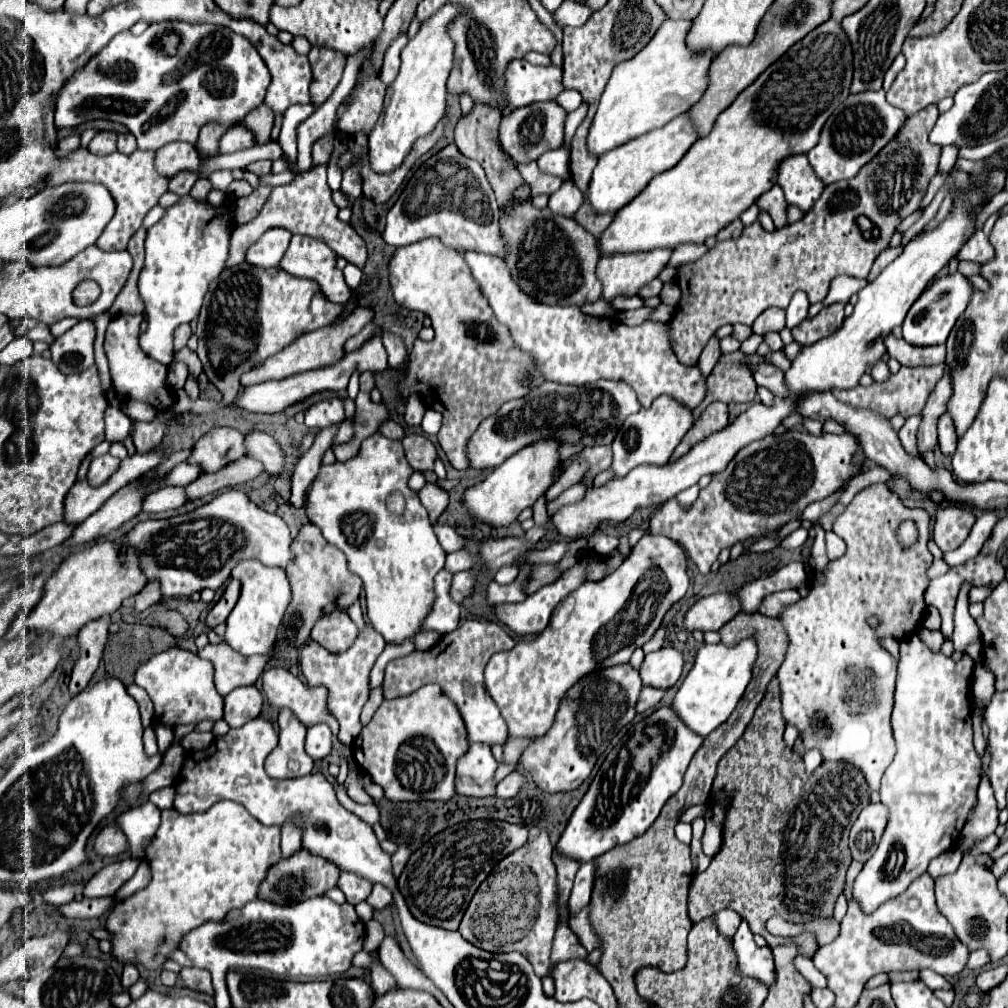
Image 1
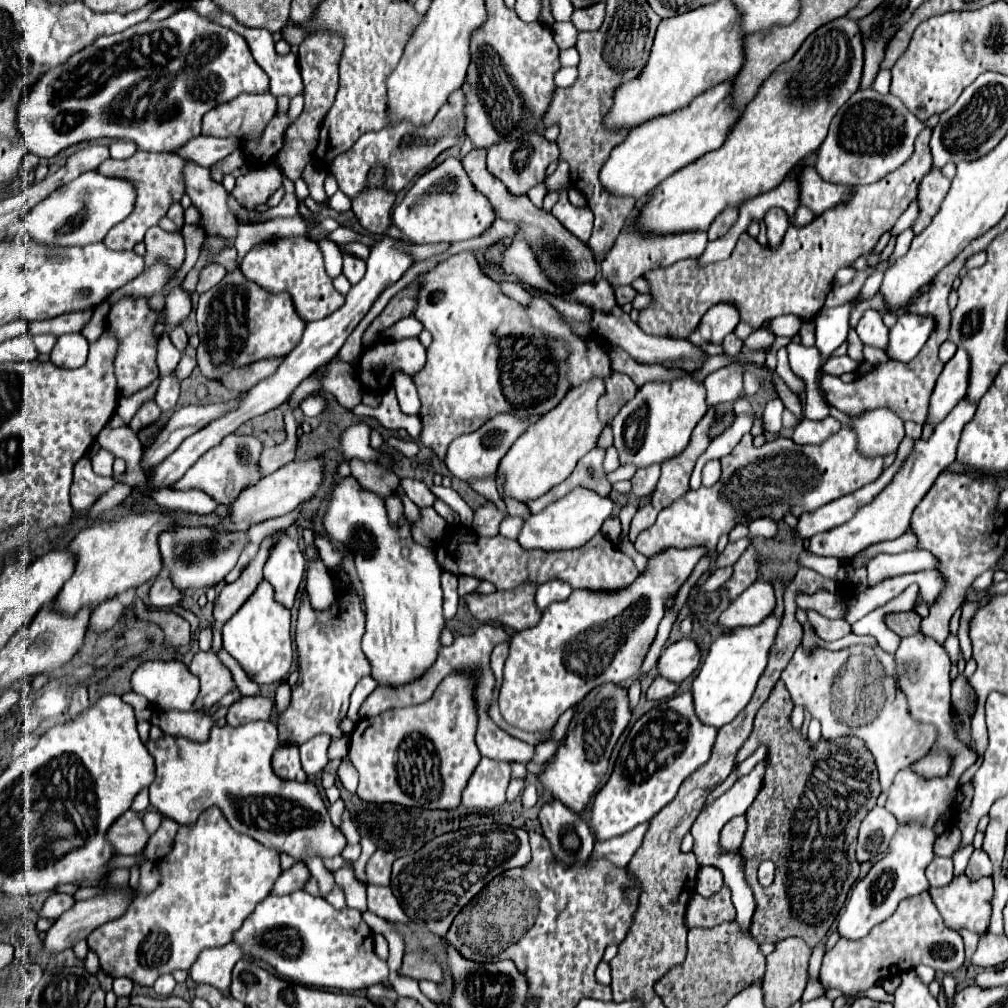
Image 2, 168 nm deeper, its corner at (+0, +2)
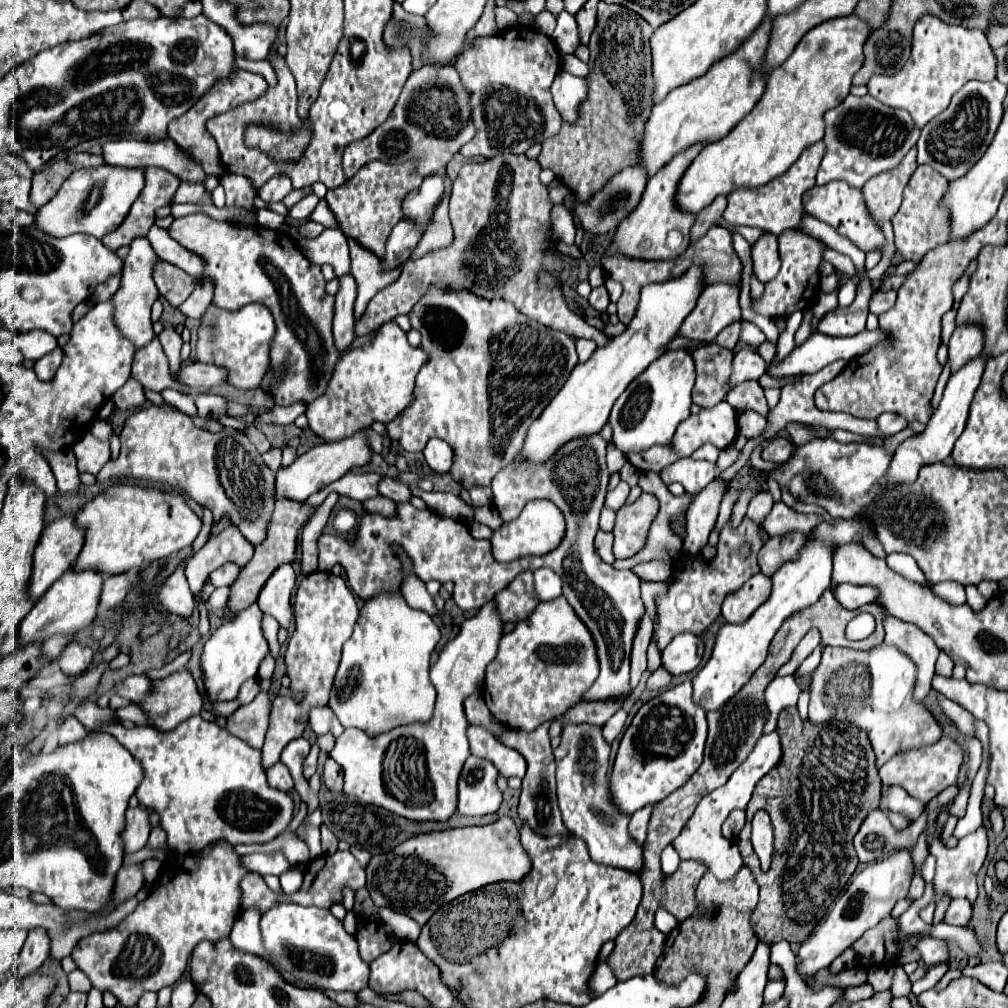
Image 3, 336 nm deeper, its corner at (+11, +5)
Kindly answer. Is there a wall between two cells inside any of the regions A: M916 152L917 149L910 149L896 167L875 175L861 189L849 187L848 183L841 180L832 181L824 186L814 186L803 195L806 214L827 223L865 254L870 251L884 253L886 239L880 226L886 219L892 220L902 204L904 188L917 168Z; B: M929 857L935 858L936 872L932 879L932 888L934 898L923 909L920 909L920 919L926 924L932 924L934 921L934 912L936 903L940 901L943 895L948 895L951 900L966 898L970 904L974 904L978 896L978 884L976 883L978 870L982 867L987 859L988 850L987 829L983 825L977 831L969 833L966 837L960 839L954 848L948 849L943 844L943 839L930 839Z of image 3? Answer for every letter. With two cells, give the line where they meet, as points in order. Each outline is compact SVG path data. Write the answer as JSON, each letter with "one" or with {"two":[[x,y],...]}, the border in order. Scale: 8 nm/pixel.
{"A":{"two":[[861,189],[865,205],[870,211],[871,216],[880,224]]},"B":"one"}

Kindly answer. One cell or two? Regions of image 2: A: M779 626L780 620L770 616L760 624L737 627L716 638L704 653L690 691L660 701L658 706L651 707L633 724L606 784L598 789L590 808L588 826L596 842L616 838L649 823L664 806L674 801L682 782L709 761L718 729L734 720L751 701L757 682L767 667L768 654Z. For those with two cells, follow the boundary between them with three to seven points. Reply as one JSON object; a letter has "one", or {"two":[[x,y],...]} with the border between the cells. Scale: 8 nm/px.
{"A":{"two":[[690,690],[696,717],[703,723],[718,728]]}}

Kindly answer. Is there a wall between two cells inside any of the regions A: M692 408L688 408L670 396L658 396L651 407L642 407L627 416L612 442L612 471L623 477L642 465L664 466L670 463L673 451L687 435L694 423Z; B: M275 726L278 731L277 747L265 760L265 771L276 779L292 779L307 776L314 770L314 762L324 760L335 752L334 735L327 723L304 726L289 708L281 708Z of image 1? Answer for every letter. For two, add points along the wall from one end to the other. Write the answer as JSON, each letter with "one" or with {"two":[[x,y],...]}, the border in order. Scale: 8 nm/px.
{"A":"one","B":{"two":[[307,727],[303,745],[304,751],[314,761]]}}

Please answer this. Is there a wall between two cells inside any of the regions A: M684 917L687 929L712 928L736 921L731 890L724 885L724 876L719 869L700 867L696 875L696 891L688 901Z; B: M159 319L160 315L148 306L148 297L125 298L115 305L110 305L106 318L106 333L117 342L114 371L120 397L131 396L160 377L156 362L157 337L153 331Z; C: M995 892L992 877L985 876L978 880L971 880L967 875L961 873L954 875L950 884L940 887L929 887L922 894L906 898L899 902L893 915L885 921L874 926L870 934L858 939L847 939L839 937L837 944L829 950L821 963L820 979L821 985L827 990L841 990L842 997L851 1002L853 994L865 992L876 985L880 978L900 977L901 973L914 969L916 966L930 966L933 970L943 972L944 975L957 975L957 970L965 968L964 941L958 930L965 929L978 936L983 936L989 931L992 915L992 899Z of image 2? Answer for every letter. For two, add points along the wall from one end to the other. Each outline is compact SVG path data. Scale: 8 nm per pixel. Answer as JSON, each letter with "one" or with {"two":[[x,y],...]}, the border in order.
{"A":{"two":[[723,884],[708,896],[704,896],[696,891]]},"B":"one","C":{"two":[[928,890],[932,903],[944,922],[956,931]]}}

